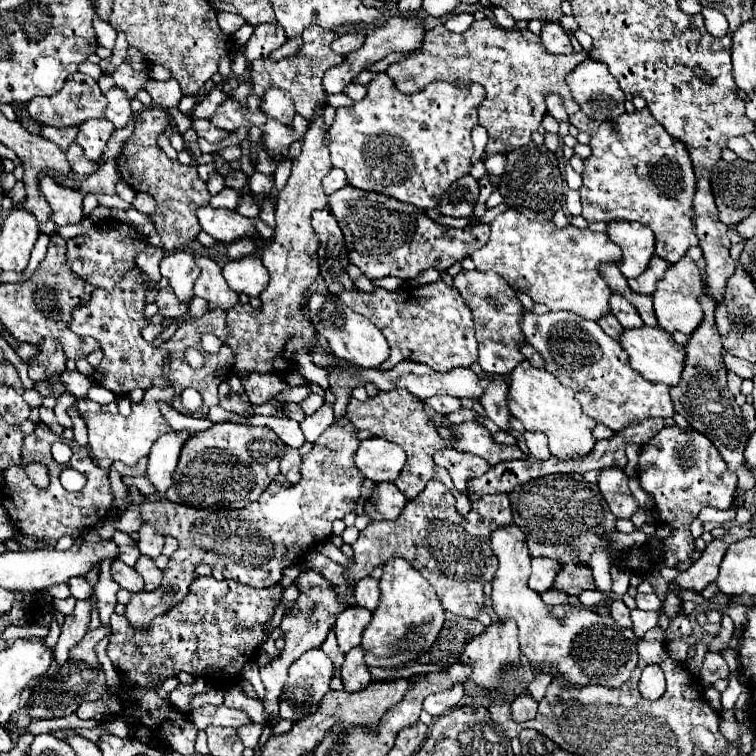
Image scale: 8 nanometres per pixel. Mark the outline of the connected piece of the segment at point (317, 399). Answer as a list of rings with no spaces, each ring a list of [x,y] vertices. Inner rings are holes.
[[[310,394],[300,406],[302,406],[302,410],[304,410],[306,416],[312,416],[312,414],[322,406],[322,402],[324,402],[322,396],[318,396],[318,394]]]

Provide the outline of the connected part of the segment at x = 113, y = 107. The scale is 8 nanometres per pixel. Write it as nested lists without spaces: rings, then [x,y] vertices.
[[[114,86],[108,92],[104,92],[104,96],[108,98],[108,108],[106,108],[106,118],[116,126],[116,128],[124,128],[128,126],[128,122],[134,118],[134,112],[130,108],[130,98],[126,96],[126,90]]]

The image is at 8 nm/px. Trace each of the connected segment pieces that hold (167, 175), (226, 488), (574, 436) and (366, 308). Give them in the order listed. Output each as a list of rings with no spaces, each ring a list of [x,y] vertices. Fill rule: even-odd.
[[[146,108],[136,116],[136,128],[132,138],[124,144],[122,154],[118,158],[118,170],[126,184],[130,184],[136,192],[148,192],[156,200],[156,214],[150,218],[156,224],[156,230],[162,238],[162,246],[172,252],[182,248],[184,244],[196,240],[202,230],[196,218],[196,210],[210,200],[210,192],[206,182],[198,178],[195,165],[183,165],[166,158],[164,150],[158,146],[158,136],[170,126],[170,116],[164,108]]]
[[[216,424],[202,432],[192,432],[184,442],[178,466],[174,470],[174,484],[166,496],[184,506],[206,510],[234,510],[244,508],[270,486],[280,474],[280,458],[286,444],[272,428],[258,428],[250,424]]]
[[[528,360],[518,364],[512,372],[512,382],[508,388],[508,406],[510,412],[518,420],[522,420],[526,430],[544,432],[548,436],[550,452],[564,462],[570,462],[574,456],[590,454],[592,446],[596,444],[596,438],[592,436],[596,420],[588,418],[582,412],[580,402],[576,402],[574,398],[572,388],[562,386],[550,372],[534,368]]]
[[[444,282],[424,284],[416,288],[402,288],[388,292],[376,288],[376,292],[340,292],[346,306],[372,320],[390,344],[390,358],[384,360],[378,370],[390,370],[402,360],[424,362],[438,372],[446,372],[456,366],[470,366],[478,358],[478,342],[474,338],[474,322],[468,306],[462,302],[460,292]]]

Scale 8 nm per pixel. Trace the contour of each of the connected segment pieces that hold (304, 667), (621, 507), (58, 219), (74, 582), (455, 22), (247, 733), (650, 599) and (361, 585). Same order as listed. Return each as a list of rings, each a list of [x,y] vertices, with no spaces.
[[[314,648],[304,652],[290,666],[288,674],[290,676],[280,698],[280,716],[298,722],[318,708],[318,702],[328,692],[334,666],[320,648]]]
[[[620,468],[602,470],[598,488],[600,488],[604,500],[608,502],[610,512],[616,518],[632,518],[634,512],[638,510],[638,502],[628,488],[628,476],[624,474],[624,470],[620,470]]]
[[[44,174],[40,178],[40,188],[42,196],[48,200],[52,206],[52,220],[58,226],[68,226],[68,224],[78,224],[82,220],[82,192],[62,186],[54,180],[52,174]]]
[[[82,576],[70,578],[70,580],[68,580],[68,588],[70,588],[70,594],[72,594],[76,600],[86,600],[86,598],[92,594],[90,584],[88,584],[86,578],[82,578]]]
[[[452,14],[452,16],[444,22],[444,26],[446,26],[448,30],[452,30],[452,32],[464,32],[472,22],[474,22],[472,14]]]
[[[248,722],[248,726],[240,726],[238,728],[238,736],[240,740],[244,742],[246,748],[254,748],[258,744],[258,738],[262,734],[262,724],[256,724],[256,722]]]
[[[636,594],[636,604],[640,610],[648,610],[648,612],[658,612],[662,606],[656,594]]]
[[[366,576],[366,578],[358,580],[356,586],[354,586],[354,598],[356,598],[358,606],[364,606],[370,612],[374,612],[378,608],[378,600],[380,600],[378,580],[372,578],[372,576]]]

